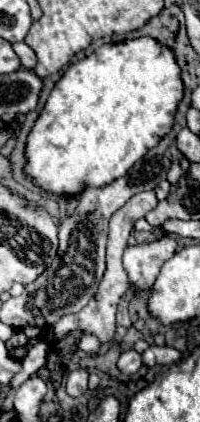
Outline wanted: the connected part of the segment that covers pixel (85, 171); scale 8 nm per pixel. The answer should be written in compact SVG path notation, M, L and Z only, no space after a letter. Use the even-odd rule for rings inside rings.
M130 39L130 41L124 41L124 43L110 43L110 45L102 45L100 49L96 49L92 55L72 63L64 75L60 77L60 81L54 85L50 97L46 99L44 103L44 109L40 111L32 131L28 133L28 141L26 141L26 177L32 179L32 183L36 187L40 187L42 191L46 193L52 193L52 195L80 195L86 187L106 187L110 185L112 181L124 177L128 173L128 169L138 161L142 159L152 147L158 145L158 141L172 129L172 123L174 123L174 113L176 113L176 107L182 99L182 91L184 91L184 85L180 83L180 71L176 71L176 59L172 59L172 51L168 51L168 47L160 47L160 43L152 43L152 39Z

